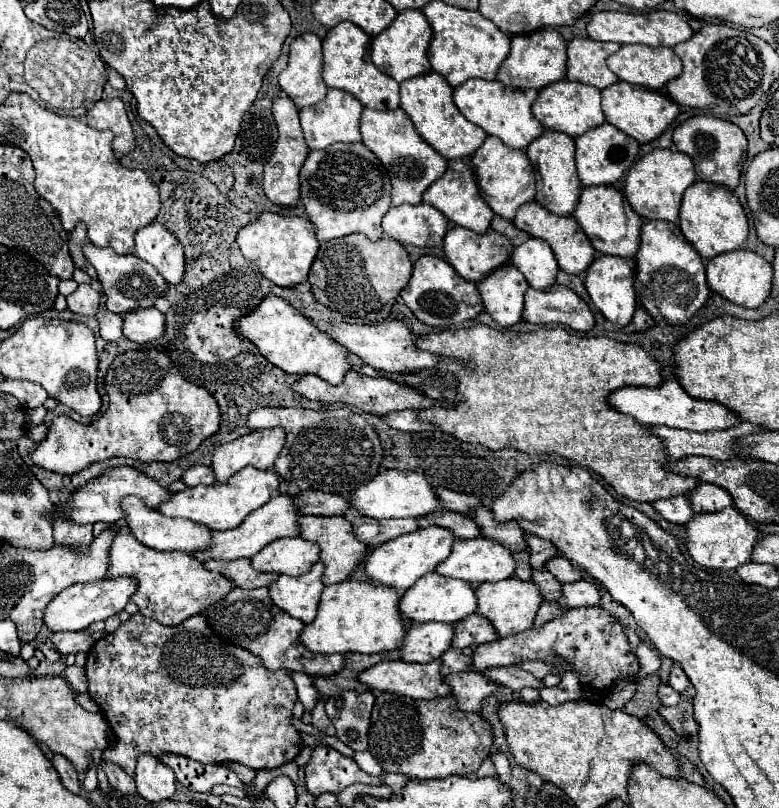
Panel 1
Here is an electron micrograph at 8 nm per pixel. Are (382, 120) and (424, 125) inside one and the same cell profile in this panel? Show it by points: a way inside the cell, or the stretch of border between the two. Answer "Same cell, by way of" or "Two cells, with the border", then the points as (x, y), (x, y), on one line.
Two cells, with the border (400, 108), (411, 118), (415, 131), (437, 153), (440, 153), (448, 160)

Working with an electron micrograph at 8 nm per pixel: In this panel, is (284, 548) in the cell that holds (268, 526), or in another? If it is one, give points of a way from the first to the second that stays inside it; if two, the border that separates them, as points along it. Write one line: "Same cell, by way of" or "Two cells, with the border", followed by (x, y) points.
Two cells, with the border (251, 559), (255, 555), (257, 555), (259, 551), (262, 551), (267, 545), (269, 545), (269, 543), (272, 543), (273, 541), (287, 537), (300, 536)

